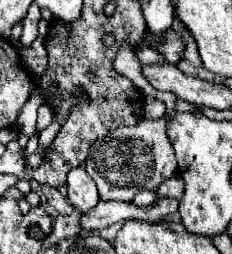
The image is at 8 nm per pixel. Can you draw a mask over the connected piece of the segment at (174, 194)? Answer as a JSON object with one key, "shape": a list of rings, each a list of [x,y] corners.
{"shape":[[[177,174],[177,176],[169,178],[167,182],[163,182],[157,192],[159,192],[159,198],[171,196],[171,198],[181,200],[181,196],[183,196],[183,192],[185,192],[185,182],[183,182],[183,178]]]}

